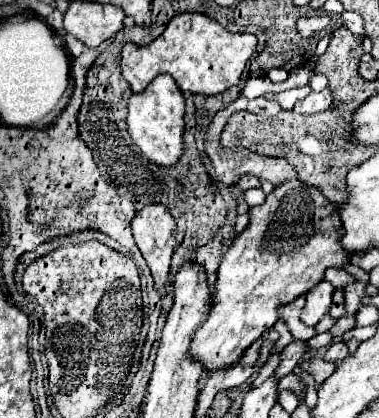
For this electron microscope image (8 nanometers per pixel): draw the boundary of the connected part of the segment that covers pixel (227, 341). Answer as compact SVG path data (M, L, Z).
M300 180L274 186L266 202L250 208L248 216L250 224L234 238L218 268L210 316L192 340L192 356L208 370L234 364L252 342L276 324L278 306L306 294L324 278L326 268L342 268L350 262L350 254L338 244L342 230L336 206L320 190Z

